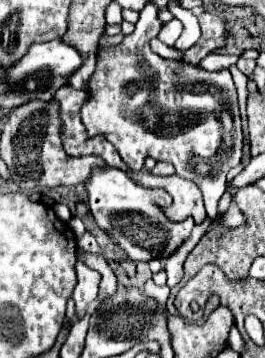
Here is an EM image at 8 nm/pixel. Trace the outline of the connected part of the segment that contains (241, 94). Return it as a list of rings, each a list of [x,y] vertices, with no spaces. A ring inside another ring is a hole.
[[[236,65],[231,66],[231,68],[229,68],[229,71],[231,72],[235,87],[237,89],[237,95],[238,95],[237,98],[240,109],[243,136],[244,139],[248,141],[249,132],[248,132],[248,118],[246,113],[246,102],[248,97],[246,86],[248,78],[236,67]]]

